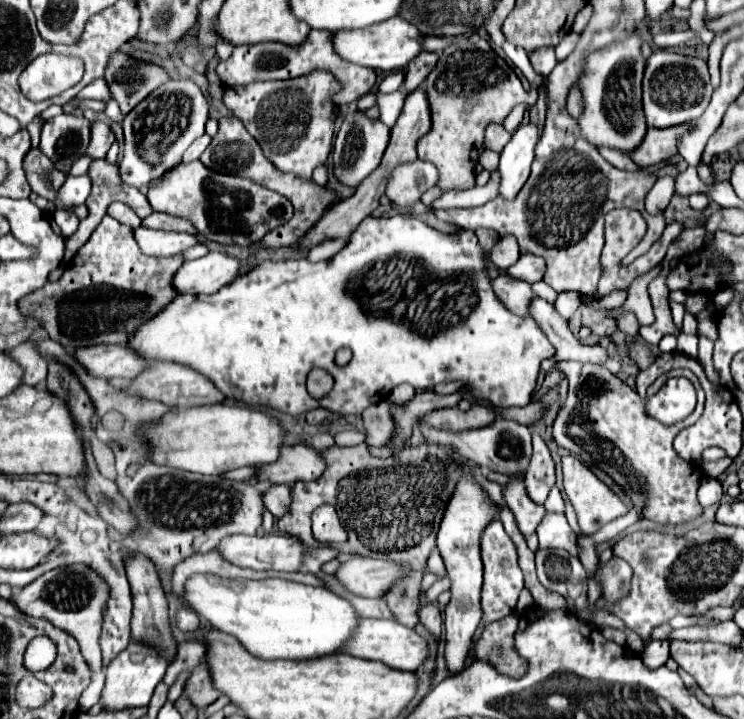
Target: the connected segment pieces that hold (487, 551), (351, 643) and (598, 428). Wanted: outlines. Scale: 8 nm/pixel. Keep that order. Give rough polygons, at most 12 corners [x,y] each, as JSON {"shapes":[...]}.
{"shapes":[[[492,520],[480,540],[484,624],[512,614],[524,588],[516,546]],[[364,618],[342,650],[416,672],[428,642],[396,620]],[[560,362],[570,386],[558,446],[612,476],[668,524],[698,518],[702,472],[676,426],[646,414],[608,368]]]}

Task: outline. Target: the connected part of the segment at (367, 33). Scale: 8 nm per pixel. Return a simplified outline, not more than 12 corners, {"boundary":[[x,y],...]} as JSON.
{"boundary":[[394,16],[334,34],[336,52],[374,70],[406,68],[424,34]]}

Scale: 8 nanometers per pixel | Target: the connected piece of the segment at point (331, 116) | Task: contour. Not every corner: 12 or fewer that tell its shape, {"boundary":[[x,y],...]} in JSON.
{"boundary":[[330,72],[226,88],[280,172],[312,180],[332,152]]}

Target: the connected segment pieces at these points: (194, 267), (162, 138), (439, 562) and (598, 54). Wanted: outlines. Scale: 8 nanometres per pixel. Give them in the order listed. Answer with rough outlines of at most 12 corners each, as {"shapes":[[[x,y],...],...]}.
{"shapes":[[[226,252],[188,260],[174,276],[180,294],[214,294],[240,260]],[[170,80],[122,122],[122,180],[140,188],[204,134],[208,100]],[[434,550],[427,560],[430,572],[443,579],[447,574],[442,556]],[[640,32],[588,54],[578,130],[630,154],[648,132]]]}

